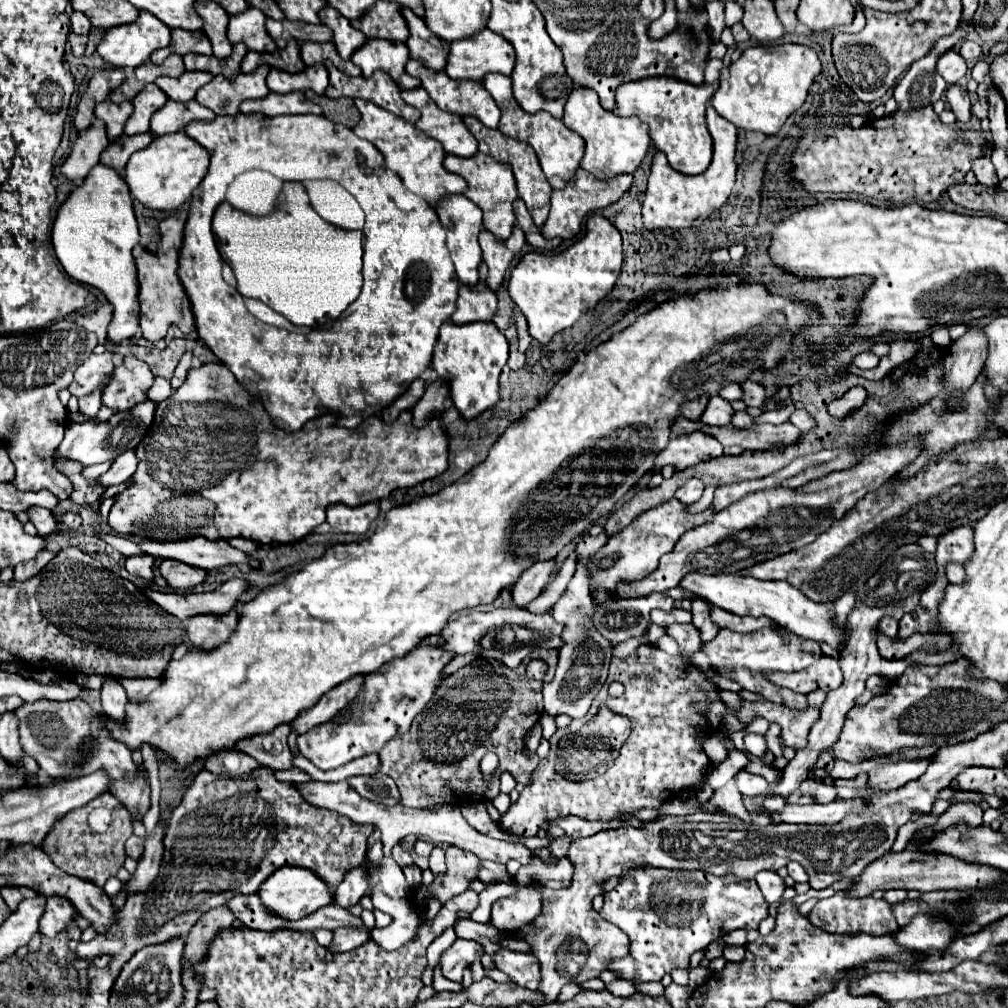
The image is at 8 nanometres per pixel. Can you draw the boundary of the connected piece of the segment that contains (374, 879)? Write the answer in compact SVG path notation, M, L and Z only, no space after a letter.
M381 857L379 863L375 861L367 861L367 869L369 869L369 887L371 887L371 899L375 903L375 909L381 909L385 913L389 913L393 917L393 923L389 927L378 928L374 927L370 931L370 938L375 943L381 943L383 949L393 951L399 945L405 945L409 939L415 937L417 927L421 925L417 911L413 907L413 897L411 897L411 889L405 881L403 869L395 863L393 857Z

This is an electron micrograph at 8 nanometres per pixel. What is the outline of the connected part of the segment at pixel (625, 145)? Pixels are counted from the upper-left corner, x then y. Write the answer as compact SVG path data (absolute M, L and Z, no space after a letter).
M577 87L571 91L563 119L567 129L579 133L585 139L585 155L581 167L597 179L611 179L621 173L633 173L643 161L649 147L649 127L637 117L619 117L599 105L599 97L589 87Z

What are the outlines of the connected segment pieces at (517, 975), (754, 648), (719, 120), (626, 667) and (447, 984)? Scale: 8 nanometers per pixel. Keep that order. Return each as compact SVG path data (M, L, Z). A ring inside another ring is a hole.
M499 949L495 953L493 963L499 971L503 971L519 987L525 987L531 991L535 991L539 987L541 969L539 969L539 961L531 953Z
M721 629L719 635L711 643L701 647L701 651L705 651L711 657L711 663L723 663L719 667L717 665L713 665L713 667L717 671L721 671L723 675L731 677L733 681L737 681L743 689L759 693L768 701L787 705L789 709L805 709L807 707L805 695L799 695L799 693L793 693L789 689L783 689L783 687L769 683L763 677L763 673L765 671L801 671L823 655L819 643L799 639L793 633L775 635L775 631L755 631L755 633L743 635L743 633L737 633L731 629Z
M709 103L706 108L706 123L711 137L713 137L713 161L707 167L707 171L699 173L699 175L683 175L677 173L669 163L667 157L659 151L653 155L653 163L651 163L651 175L649 175L649 183L647 183L647 191L645 191L645 199L643 199L643 223L647 229L681 229L681 227L697 227L701 225L713 211L717 211L729 197L733 185L735 185L735 145L737 145L737 127L733 123L729 123L727 119L723 119Z
M659 651L659 667L657 663L629 665L627 661L613 659L607 683L595 697L593 711L597 713L599 703L605 703L611 711L625 711L631 721L631 739L625 741L615 765L605 775L591 781L575 783L563 779L553 769L557 741L561 737L561 731L557 731L549 739L551 755L541 759L519 799L511 803L509 811L501 817L499 827L515 837L533 837L545 821L557 817L577 815L583 819L607 823L611 817L627 817L629 811L637 811L641 807L659 809L665 799L671 797L671 791L663 789L663 785L675 783L675 771L689 771L691 781L693 765L709 765L709 757L695 741L693 717L703 717L709 723L723 721L725 703L721 703L717 691L719 687L709 681L695 665L689 665L681 657L669 657L663 651ZM613 681L623 683L625 693L621 697L611 697L607 693L607 687Z
M439 964L434 969L434 979L432 983L432 987L434 988L436 994L441 991L453 991L457 992L462 989L461 983L449 981L443 977L441 974L441 970Z

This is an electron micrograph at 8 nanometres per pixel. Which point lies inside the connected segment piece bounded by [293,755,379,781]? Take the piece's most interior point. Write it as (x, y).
(369, 765)

